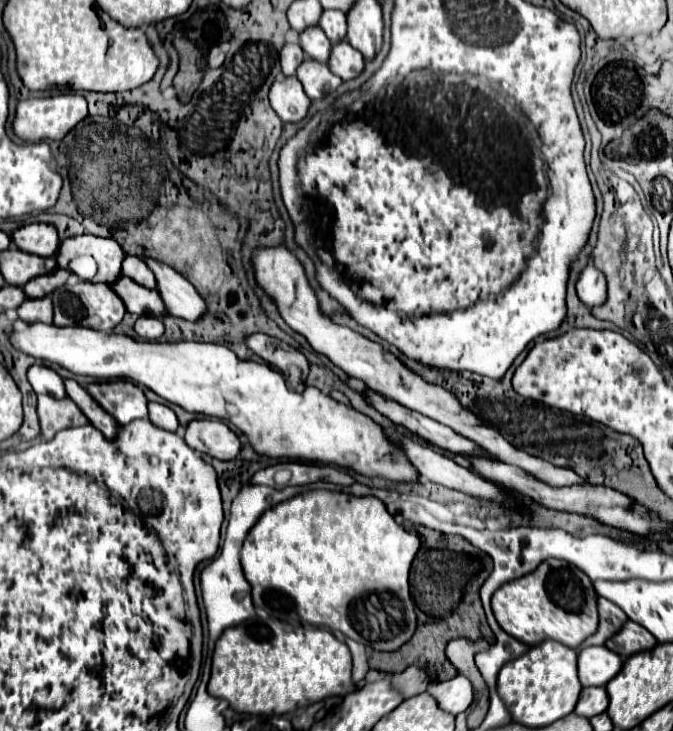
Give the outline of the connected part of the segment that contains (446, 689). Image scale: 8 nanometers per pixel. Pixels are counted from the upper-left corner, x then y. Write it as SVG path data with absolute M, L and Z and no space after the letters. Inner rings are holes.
M456 676L446 682L432 682L428 692L436 698L438 706L450 714L464 712L472 702L472 684L464 676Z

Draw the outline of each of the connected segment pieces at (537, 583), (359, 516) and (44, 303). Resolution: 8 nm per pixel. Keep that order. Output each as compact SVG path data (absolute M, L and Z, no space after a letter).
M554 558L544 560L534 572L500 586L492 596L492 612L504 632L528 646L552 638L576 648L598 630L592 580L580 568Z
M308 490L308 492L300 492L294 498L280 502L278 506L266 510L258 522L252 526L252 530L248 532L244 546L242 546L242 570L246 580L252 586L252 600L256 608L266 610L272 618L284 620L288 614L294 614L300 622L304 624L312 624L312 626L320 626L320 628L328 628L328 630L340 630L344 636L366 644L374 650L398 650L402 644L406 644L414 630L416 630L416 606L412 602L410 596L410 584L408 584L408 576L412 562L420 549L420 536L406 532L400 524L394 522L394 518L388 514L386 506L374 498L374 496L352 496L346 492L332 492L332 490Z
M26 298L22 302L22 306L18 308L18 316L24 322L44 322L44 324L52 324L52 300L50 298Z

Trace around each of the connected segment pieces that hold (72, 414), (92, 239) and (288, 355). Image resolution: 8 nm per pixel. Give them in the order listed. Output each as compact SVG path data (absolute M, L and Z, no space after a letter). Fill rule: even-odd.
M38 396L38 418L44 440L52 440L58 430L66 430L72 426L88 424L88 418L82 410L68 398L56 400L52 396Z
M84 234L64 240L60 244L60 252L56 254L56 262L60 268L70 270L70 262L80 256L92 256L98 262L98 274L94 282L114 284L120 278L120 264L124 262L126 252L112 238Z
M252 334L250 338L246 338L246 344L254 354L264 358L266 364L278 368L284 376L288 374L290 366L298 366L304 372L304 376L308 376L308 372L310 372L308 358L300 350L292 348L290 344L286 344L278 338L272 338L266 334Z

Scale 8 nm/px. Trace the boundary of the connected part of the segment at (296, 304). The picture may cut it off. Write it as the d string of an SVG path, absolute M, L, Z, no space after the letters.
M284 246L278 248L262 248L254 252L254 268L256 268L256 280L258 284L274 298L284 322L298 334L306 336L306 340L310 342L310 346L324 354L326 358L330 358L330 362L334 362L338 368L342 368L350 378L358 378L364 380L368 384L368 388L376 394L382 394L390 400L396 400L398 404L420 412L448 428L452 428L454 432L458 432L464 438L474 440L480 448L484 448L486 452L490 452L492 456L500 458L506 464L514 464L524 468L526 472L534 474L536 478L548 482L550 486L570 486L570 484L582 484L584 480L570 468L558 468L542 458L530 456L524 450L514 448L510 442L506 442L498 430L490 430L484 426L484 422L470 412L466 406L460 404L460 400L446 390L444 386L438 384L430 384L424 378L420 378L416 372L412 372L396 354L392 354L390 350L382 348L378 342L368 340L366 336L336 324L334 320L330 320L328 314L324 314L320 310L320 302L316 298L314 288L308 282L308 276L304 272L304 266L300 264L300 260L290 254Z

